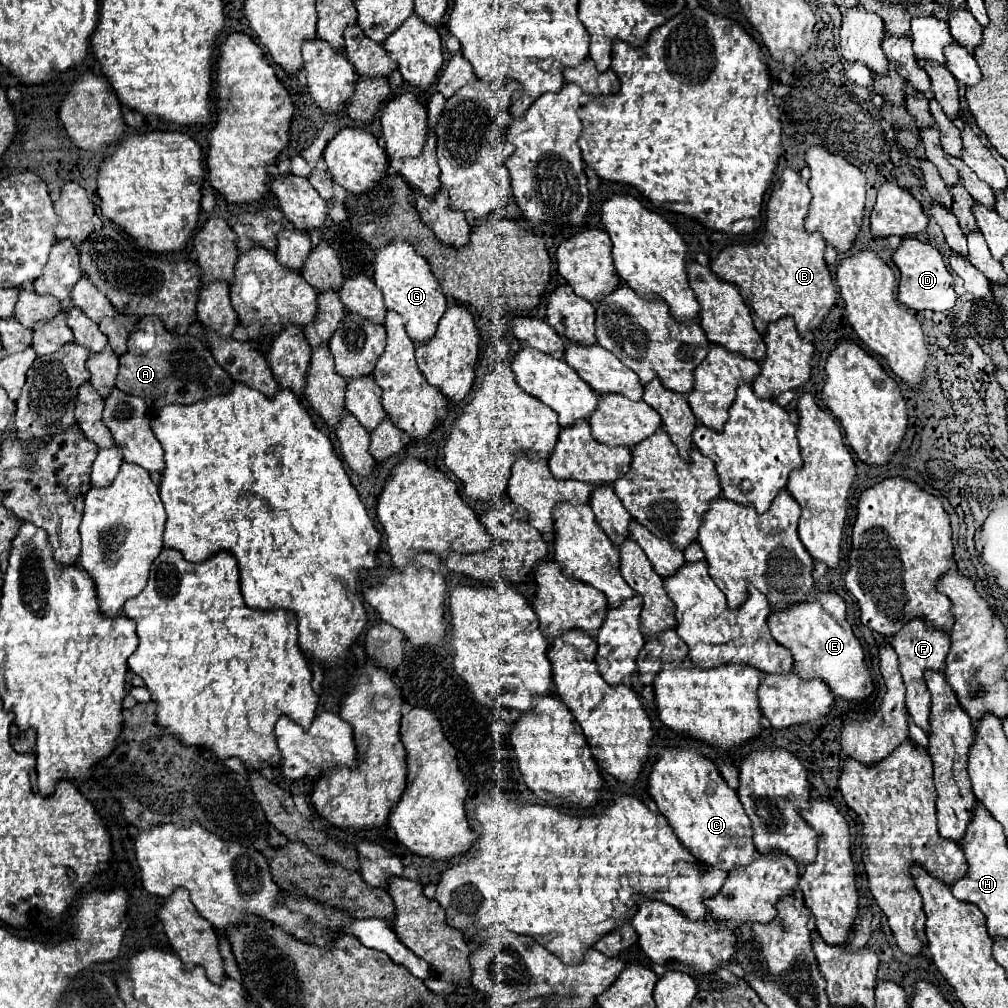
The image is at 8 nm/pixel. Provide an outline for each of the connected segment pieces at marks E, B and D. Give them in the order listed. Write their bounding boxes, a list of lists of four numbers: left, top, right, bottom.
[[769,590,873,704],[709,168,837,338],[893,238,955,310]]

